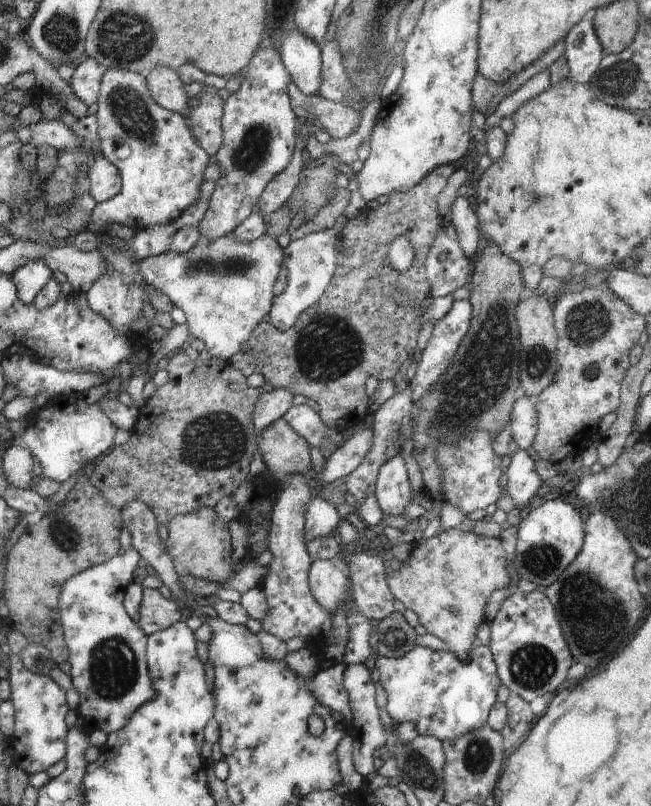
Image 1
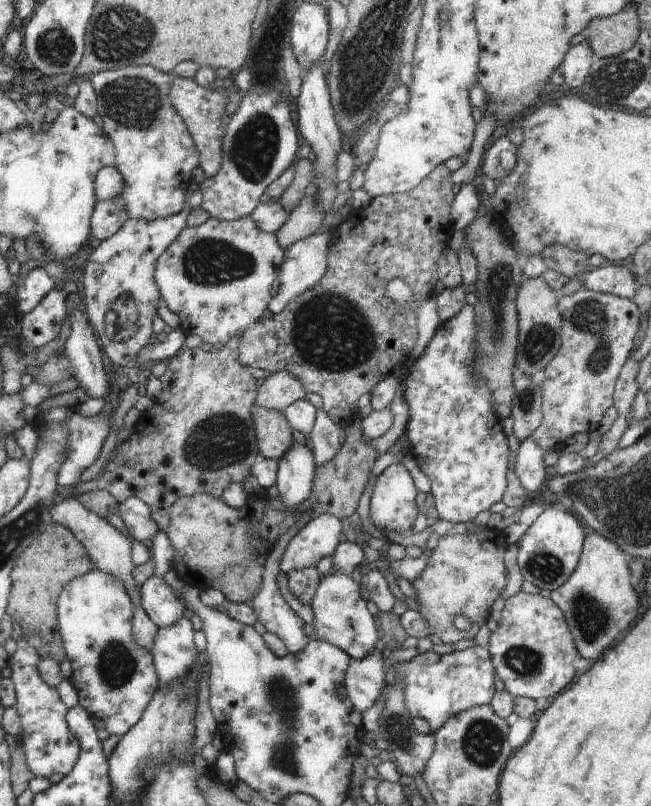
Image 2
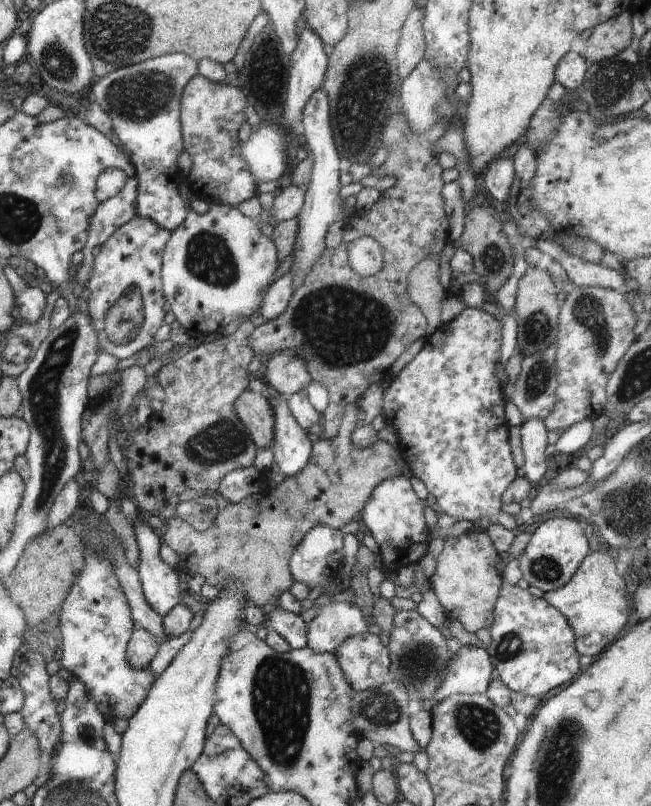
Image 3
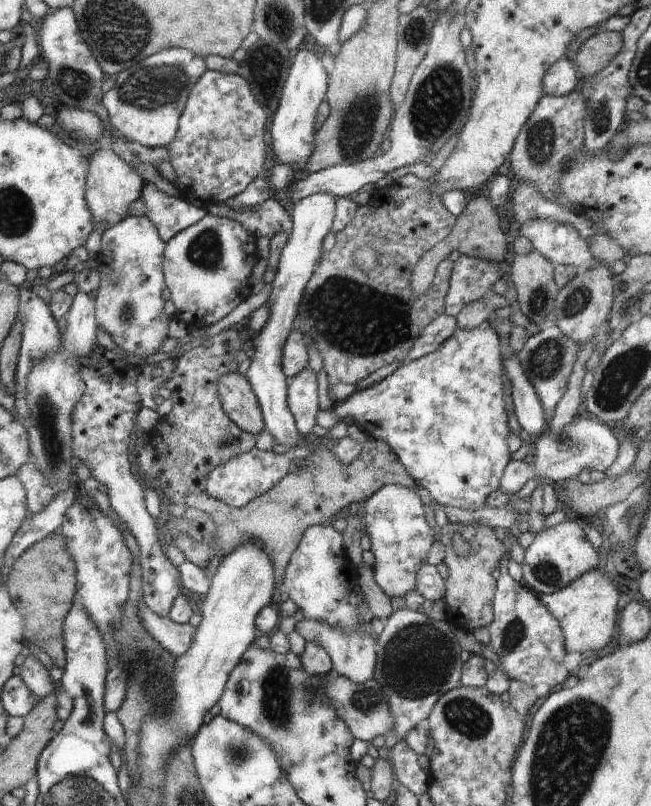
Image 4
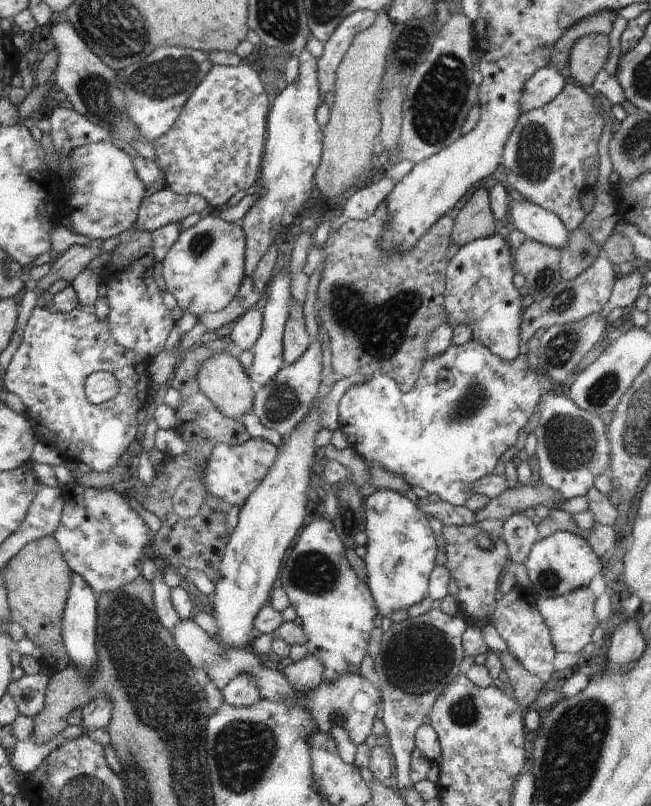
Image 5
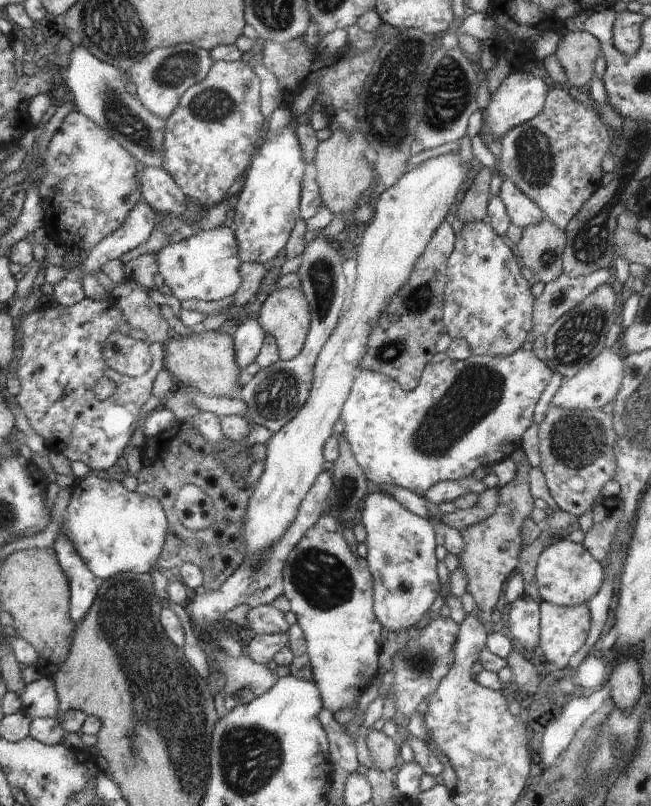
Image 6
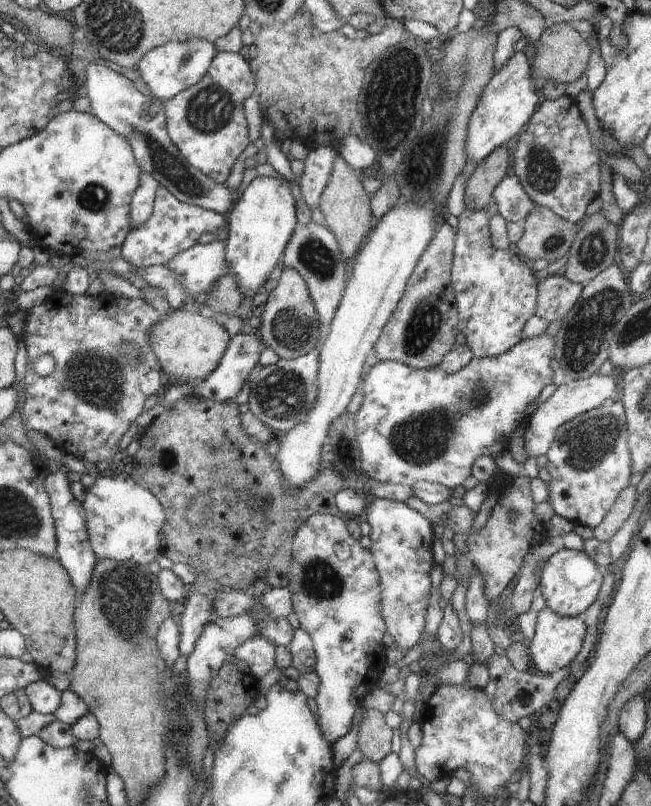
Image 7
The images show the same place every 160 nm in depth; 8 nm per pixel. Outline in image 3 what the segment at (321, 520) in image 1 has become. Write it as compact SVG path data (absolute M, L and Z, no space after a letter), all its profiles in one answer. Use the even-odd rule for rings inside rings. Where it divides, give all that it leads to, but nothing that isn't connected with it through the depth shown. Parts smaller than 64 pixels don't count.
M316 525L314 528L311 528L298 543L296 550L294 550L294 554L290 557L289 569L293 581L295 583L303 584L310 590L310 592L312 589L321 587L325 594L330 596L332 599L336 598L337 595L335 594L334 582L341 576L339 570L342 568L343 560L345 559L345 556L343 555L343 533L344 530L336 530L326 525Z

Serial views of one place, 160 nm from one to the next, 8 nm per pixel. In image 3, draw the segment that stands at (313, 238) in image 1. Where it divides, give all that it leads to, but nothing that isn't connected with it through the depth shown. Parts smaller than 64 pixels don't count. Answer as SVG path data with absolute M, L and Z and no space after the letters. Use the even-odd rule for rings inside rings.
M291 271L277 282L273 282L266 291L263 303L260 305L260 314L267 321L278 318L286 310L295 287Z

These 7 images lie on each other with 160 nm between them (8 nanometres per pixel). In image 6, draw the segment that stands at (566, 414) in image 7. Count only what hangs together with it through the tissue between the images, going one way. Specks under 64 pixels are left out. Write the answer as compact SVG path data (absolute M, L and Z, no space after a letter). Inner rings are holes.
M604 348L593 361L590 361L584 368L580 369L580 372L563 381L561 387L557 390L557 394L552 398L546 414L550 412L550 408L556 406L563 409L578 409L581 411L609 409L618 394L623 374L624 359L621 358L618 352L614 352L612 348Z

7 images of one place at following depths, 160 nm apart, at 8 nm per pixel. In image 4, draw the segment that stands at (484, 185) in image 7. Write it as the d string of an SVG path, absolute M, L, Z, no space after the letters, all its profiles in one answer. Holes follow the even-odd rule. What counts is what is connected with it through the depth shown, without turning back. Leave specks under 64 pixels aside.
M478 196L467 202L462 214L455 217L455 225L450 234L423 254L419 263L411 270L413 272L411 278L413 293L420 298L426 294L434 280L436 267L442 260L446 260L453 250L458 250L469 257L492 259L499 263L504 261L508 243L500 227L499 215L500 211L496 210L485 196Z

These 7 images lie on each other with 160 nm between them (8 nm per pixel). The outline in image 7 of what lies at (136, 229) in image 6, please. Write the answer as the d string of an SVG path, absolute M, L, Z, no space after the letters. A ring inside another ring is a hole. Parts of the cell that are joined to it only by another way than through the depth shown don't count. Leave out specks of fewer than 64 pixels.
M146 171L139 174L139 185L132 193L131 198L131 229L140 226L148 220L153 211L156 191L159 189L159 182Z

